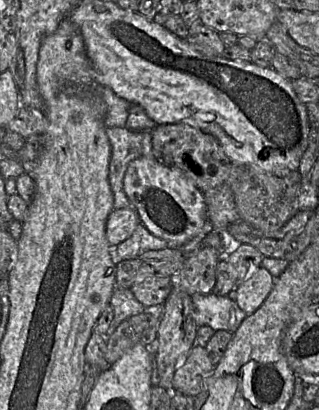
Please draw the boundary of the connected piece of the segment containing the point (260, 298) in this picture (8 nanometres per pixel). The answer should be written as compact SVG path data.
M254 269L246 279L236 285L234 300L241 310L250 315L264 303L273 289L275 280L267 269Z

